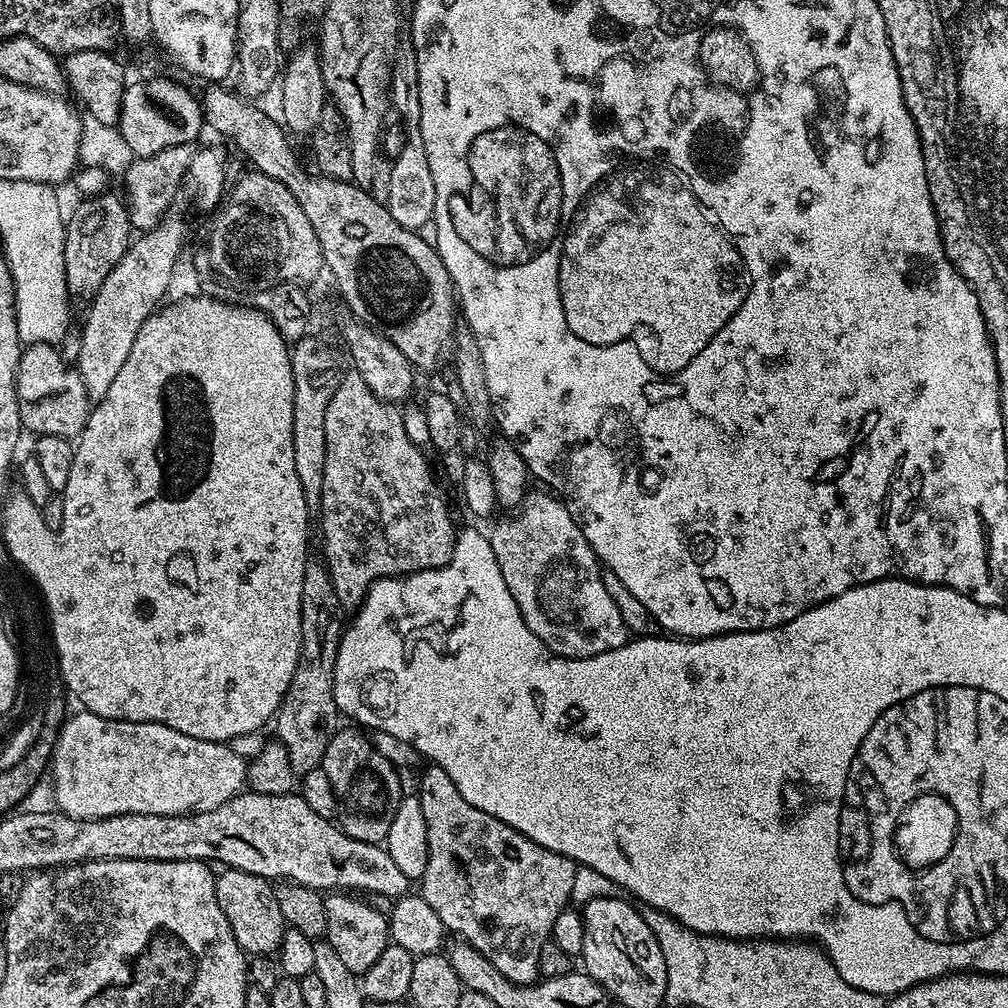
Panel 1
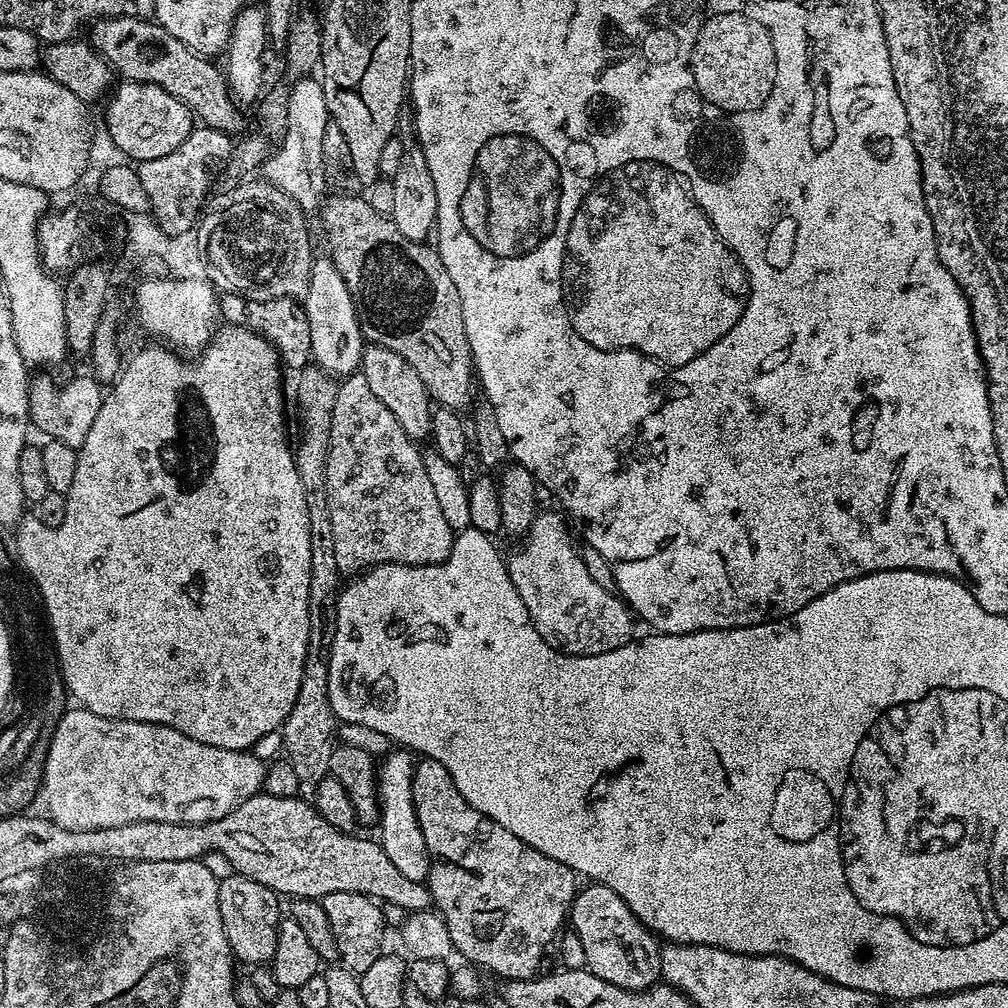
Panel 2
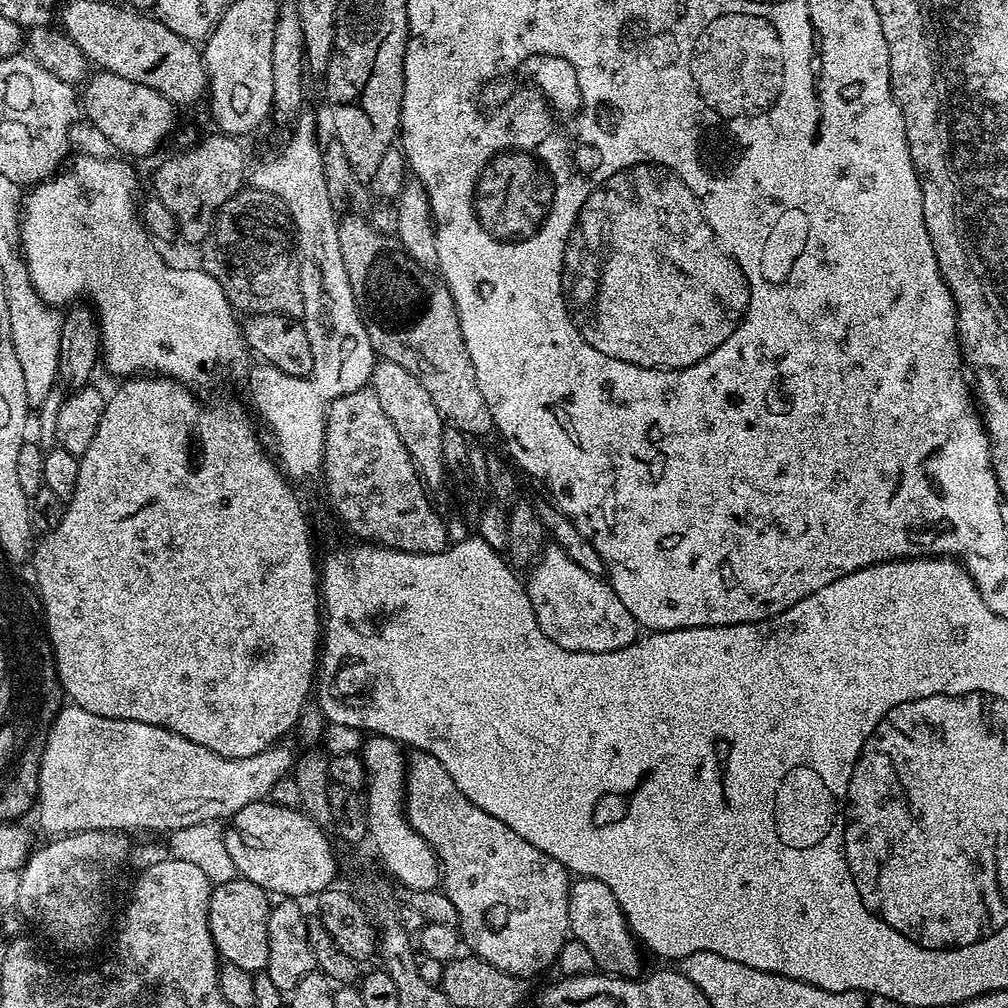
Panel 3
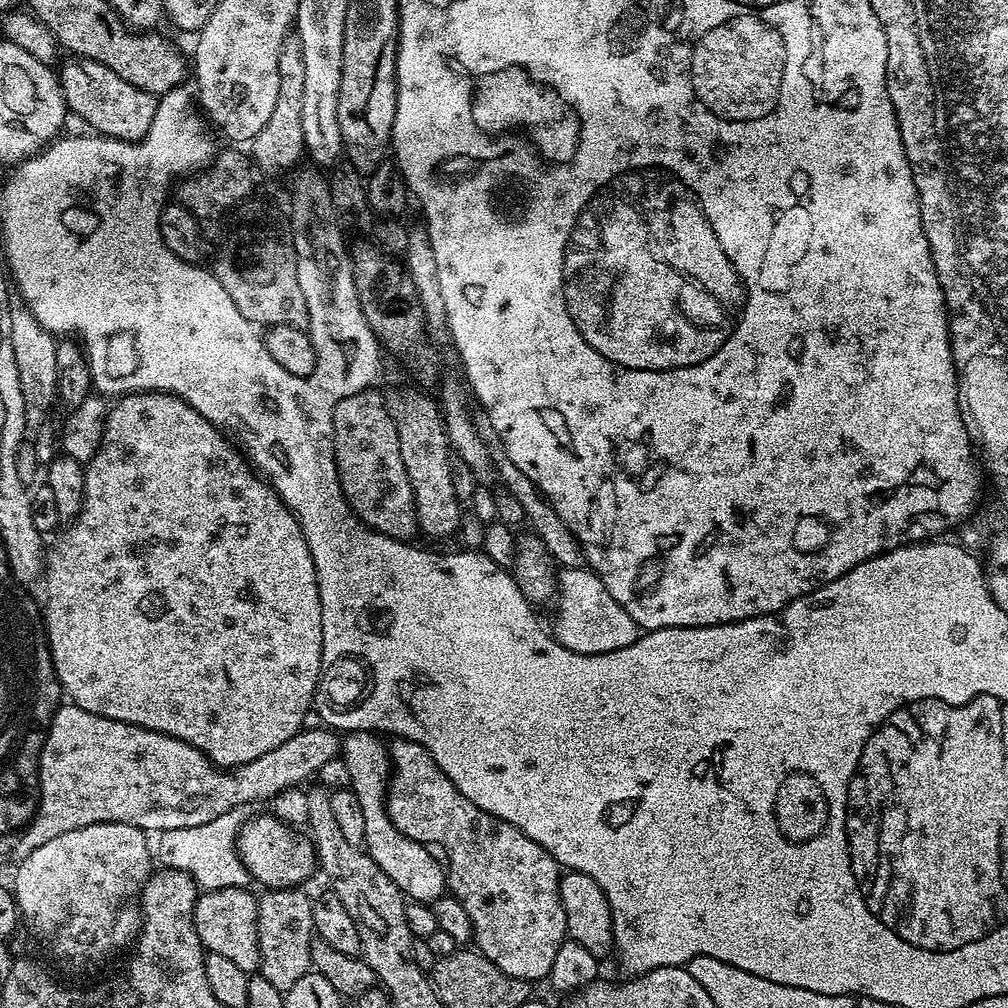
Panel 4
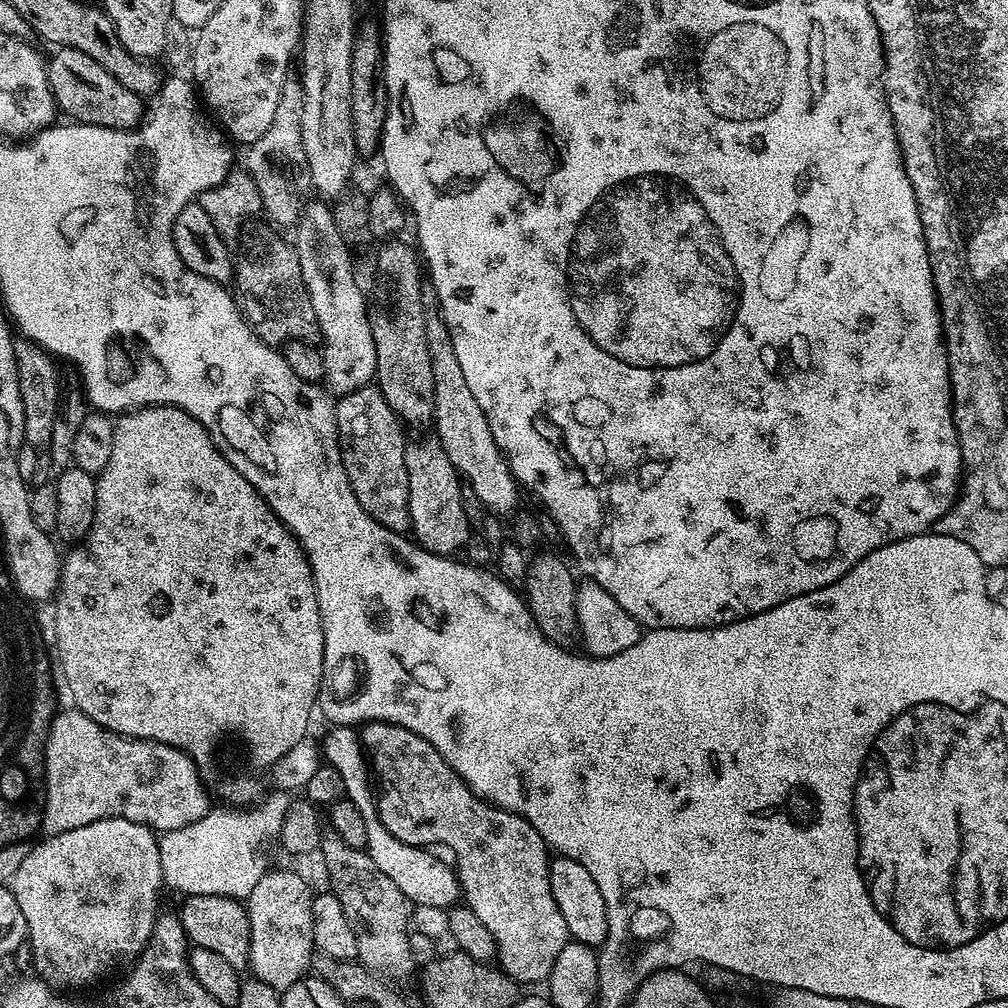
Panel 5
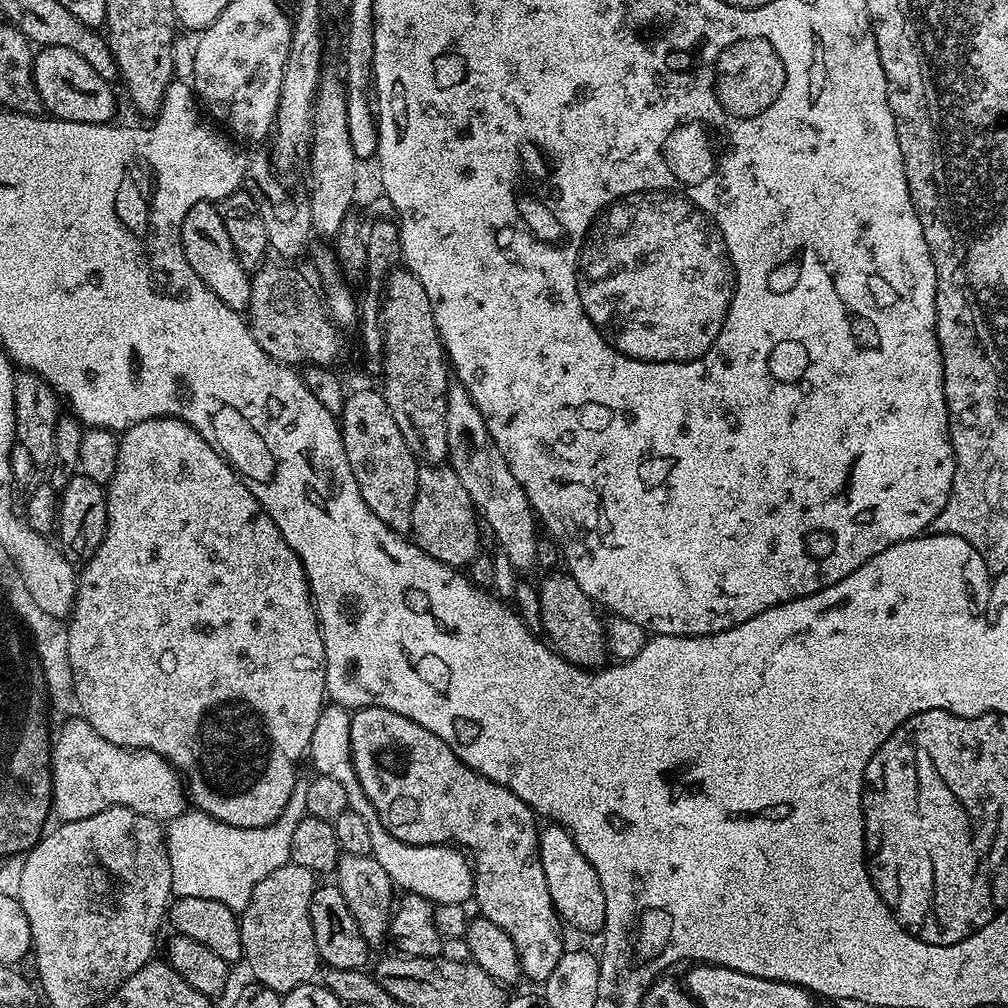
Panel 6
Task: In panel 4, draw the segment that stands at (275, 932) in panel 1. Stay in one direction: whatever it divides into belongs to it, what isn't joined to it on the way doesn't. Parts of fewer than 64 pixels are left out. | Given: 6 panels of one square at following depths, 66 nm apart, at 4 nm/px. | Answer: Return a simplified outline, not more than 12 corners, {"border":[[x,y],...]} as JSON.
{"border":[[213,888],[194,926],[209,953],[260,966],[257,893]]}

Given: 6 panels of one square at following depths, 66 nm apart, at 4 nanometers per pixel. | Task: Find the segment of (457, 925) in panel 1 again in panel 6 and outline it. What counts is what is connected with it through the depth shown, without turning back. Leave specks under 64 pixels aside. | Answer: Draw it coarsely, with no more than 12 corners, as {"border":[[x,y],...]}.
{"border":[[351,713],[358,782],[407,844],[470,857],[479,915],[550,978],[538,817],[426,726]]}

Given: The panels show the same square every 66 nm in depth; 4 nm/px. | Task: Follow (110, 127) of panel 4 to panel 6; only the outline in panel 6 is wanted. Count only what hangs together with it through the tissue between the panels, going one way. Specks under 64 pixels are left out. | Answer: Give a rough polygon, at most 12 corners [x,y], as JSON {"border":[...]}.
{"border":[[66,46],[41,47],[32,77],[49,117],[106,124],[113,85]]}

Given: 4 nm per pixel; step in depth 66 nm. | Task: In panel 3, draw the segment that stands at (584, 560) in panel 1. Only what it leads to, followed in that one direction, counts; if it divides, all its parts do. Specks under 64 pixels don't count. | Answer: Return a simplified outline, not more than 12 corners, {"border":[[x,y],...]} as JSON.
{"border":[[547,545],[526,591],[563,649],[609,653],[638,638],[611,585]]}

